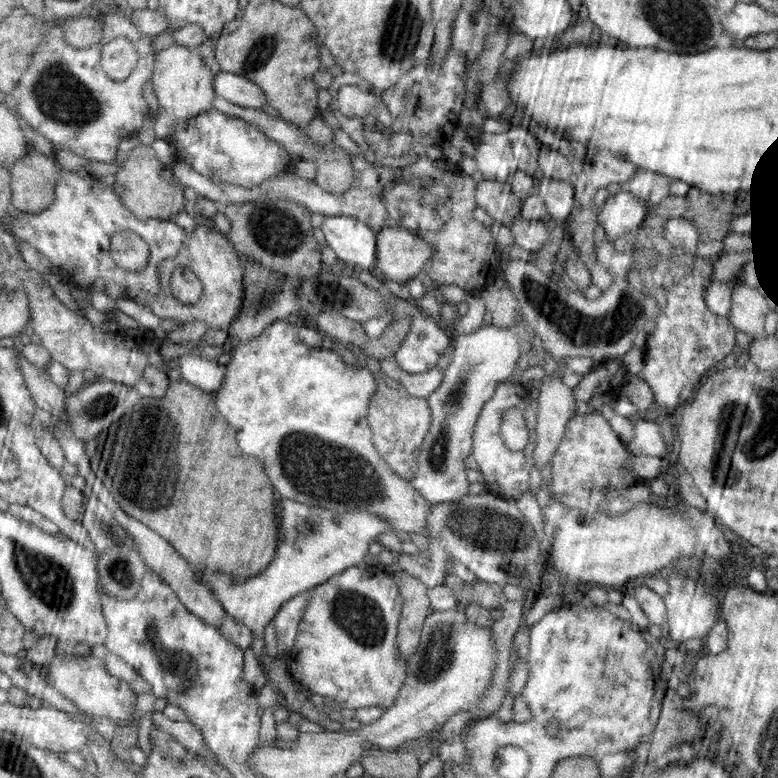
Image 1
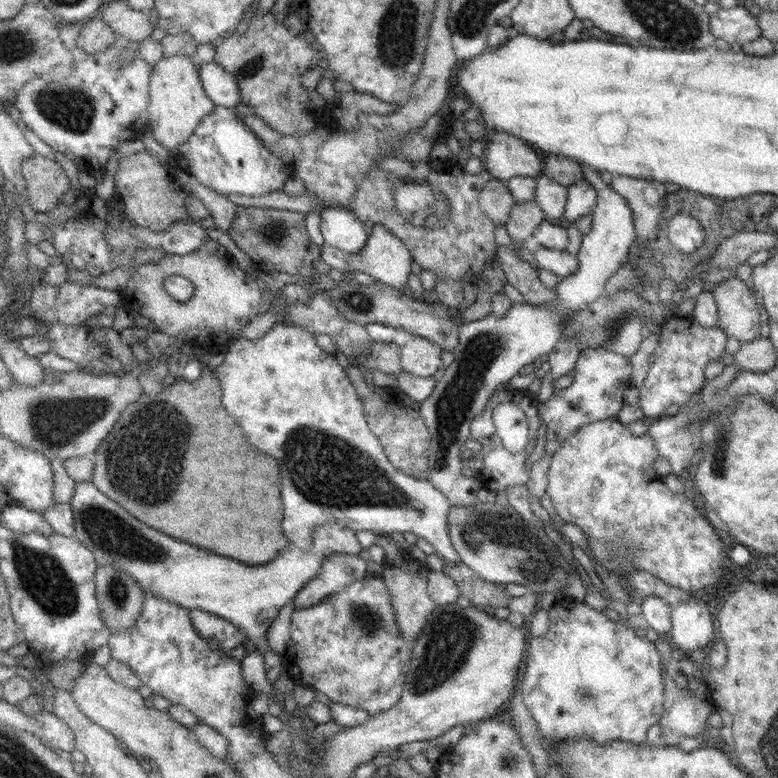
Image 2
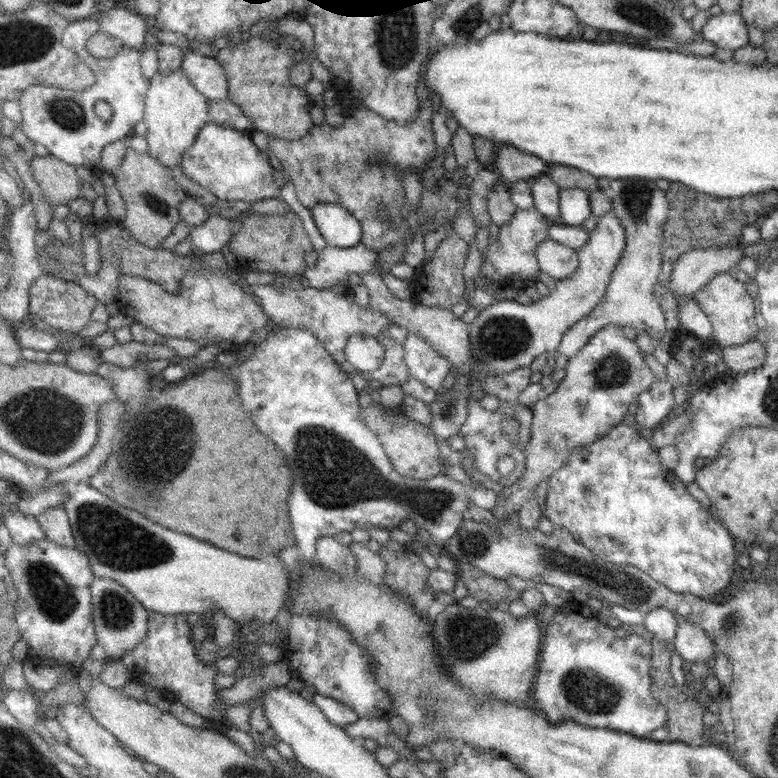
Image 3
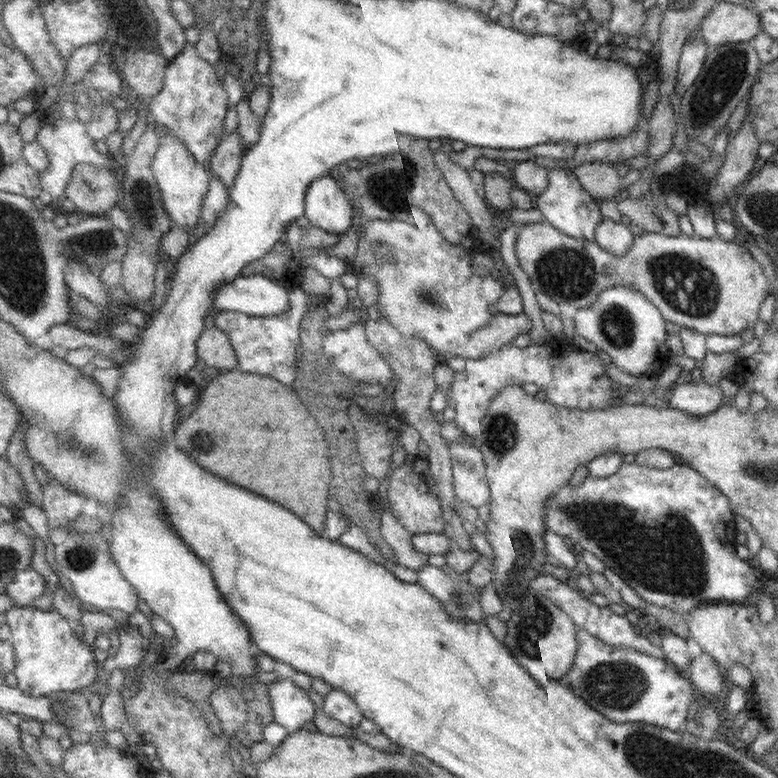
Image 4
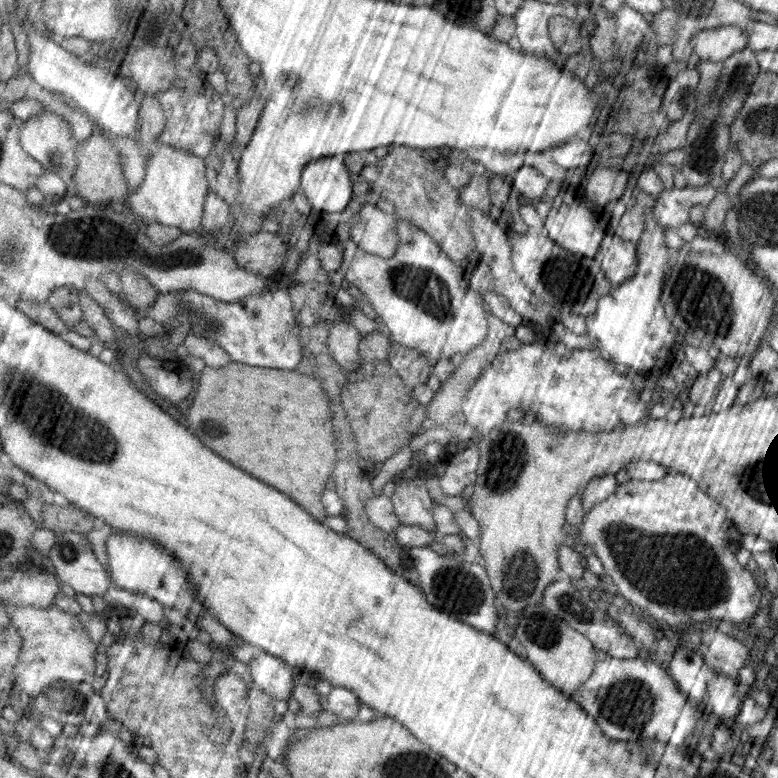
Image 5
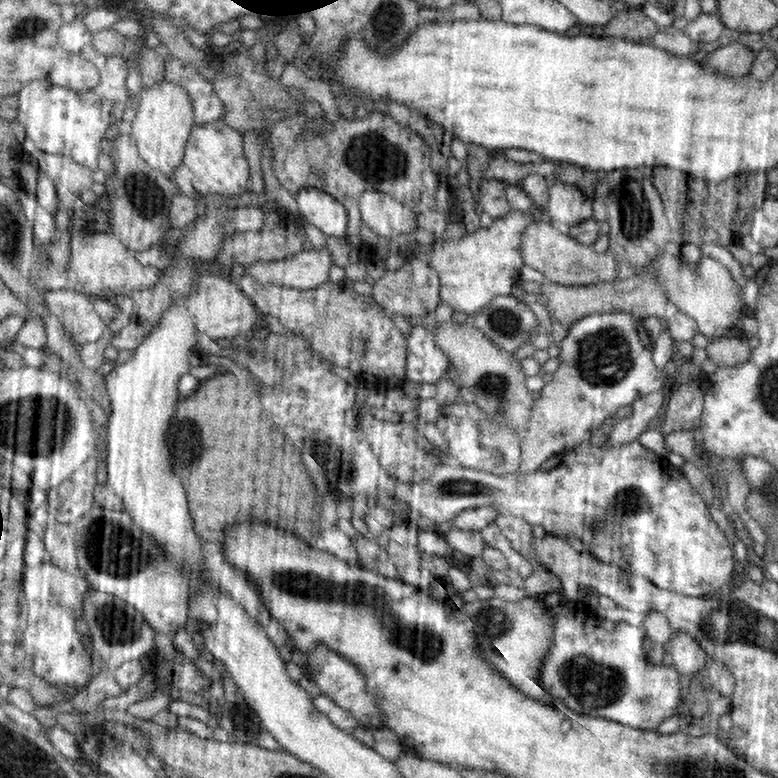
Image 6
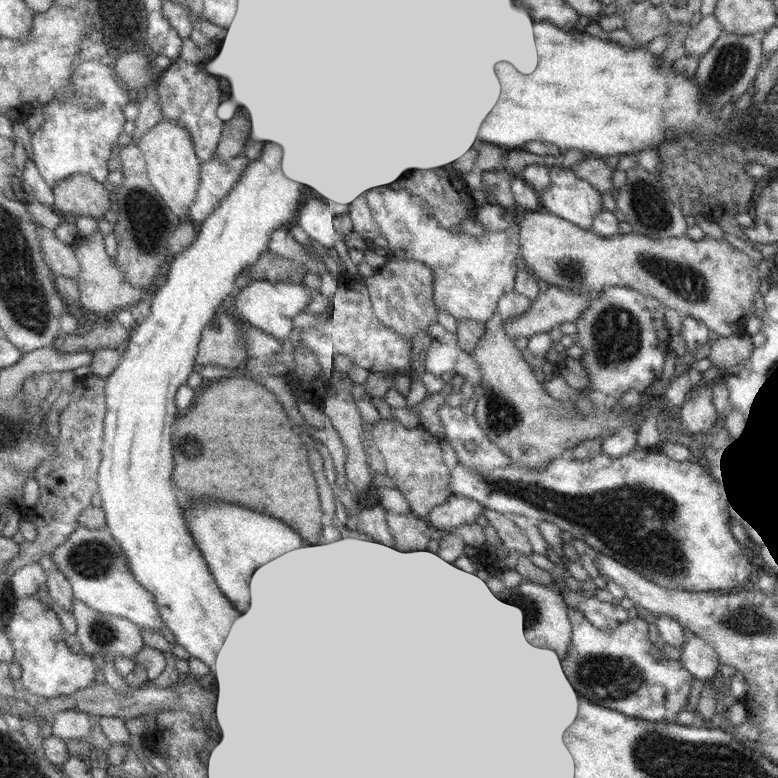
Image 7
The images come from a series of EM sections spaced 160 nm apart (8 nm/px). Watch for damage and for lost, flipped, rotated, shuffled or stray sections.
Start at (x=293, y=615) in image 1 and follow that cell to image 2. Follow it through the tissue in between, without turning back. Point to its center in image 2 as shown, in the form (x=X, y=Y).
(x=340, y=570)

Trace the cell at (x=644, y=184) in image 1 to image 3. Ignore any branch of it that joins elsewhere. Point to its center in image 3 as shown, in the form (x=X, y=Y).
(x=640, y=206)

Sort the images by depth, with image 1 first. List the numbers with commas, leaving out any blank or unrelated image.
1, 2, 3, 6, 7, 4, 5

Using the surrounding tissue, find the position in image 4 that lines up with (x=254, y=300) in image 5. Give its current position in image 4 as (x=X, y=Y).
(x=257, y=310)

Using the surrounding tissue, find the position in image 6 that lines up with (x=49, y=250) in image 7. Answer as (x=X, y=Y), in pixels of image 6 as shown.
(x=56, y=242)

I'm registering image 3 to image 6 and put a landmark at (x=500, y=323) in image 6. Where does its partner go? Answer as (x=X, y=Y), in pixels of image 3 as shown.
(x=507, y=330)

